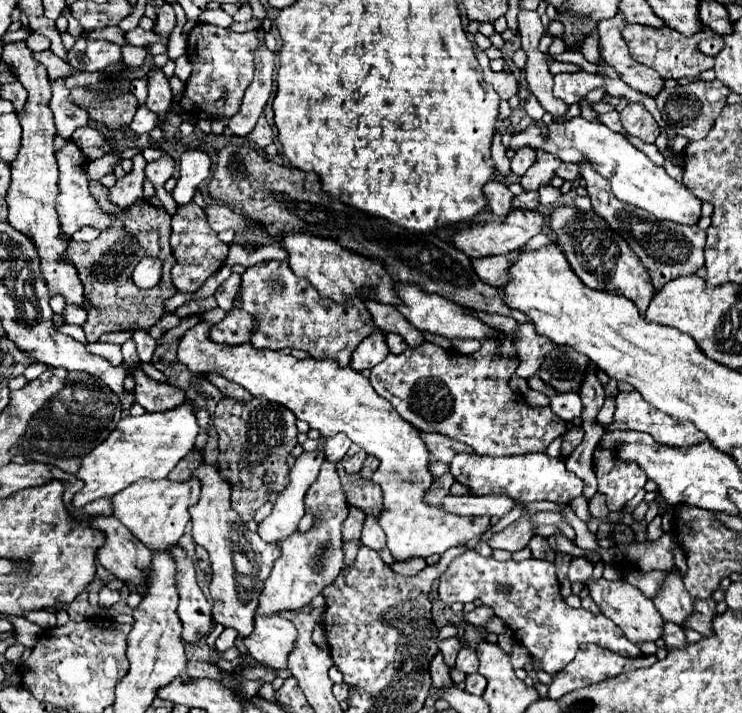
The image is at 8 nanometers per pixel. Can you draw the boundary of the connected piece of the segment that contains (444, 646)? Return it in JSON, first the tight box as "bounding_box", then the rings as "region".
{"bounding_box":[438,637,462,667],"region":[[[450,637],[450,639],[444,639],[444,641],[440,641],[438,645],[440,645],[440,653],[442,653],[442,657],[444,657],[446,665],[454,667],[456,655],[458,655],[458,651],[462,649],[462,641],[460,641],[458,637]]]}

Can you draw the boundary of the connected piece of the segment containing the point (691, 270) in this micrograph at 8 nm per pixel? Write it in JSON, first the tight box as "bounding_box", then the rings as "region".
{"bounding_box":[578,161,706,289],"region":[[[588,161],[578,163],[578,171],[580,177],[586,179],[586,191],[592,199],[592,209],[596,209],[596,213],[600,213],[600,217],[604,217],[604,221],[628,241],[628,245],[636,251],[636,255],[648,269],[652,285],[656,289],[662,289],[668,281],[680,275],[694,275],[704,265],[706,231],[702,231],[698,225],[678,225],[672,221],[660,221],[648,215],[644,209],[616,199],[610,191],[608,181],[600,173],[596,173]]]}

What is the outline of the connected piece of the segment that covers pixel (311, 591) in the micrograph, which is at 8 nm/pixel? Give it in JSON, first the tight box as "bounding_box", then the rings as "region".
{"bounding_box":[256,461,348,617],"region":[[[324,461],[318,479],[310,485],[306,493],[306,511],[312,513],[320,523],[316,529],[310,529],[306,533],[294,533],[292,537],[278,543],[282,555],[274,563],[270,577],[264,581],[264,587],[260,591],[260,605],[256,609],[256,613],[262,617],[272,617],[284,611],[302,609],[326,585],[330,585],[336,579],[336,573],[340,573],[344,565],[342,523],[348,517],[348,501],[342,493],[334,463]]]}

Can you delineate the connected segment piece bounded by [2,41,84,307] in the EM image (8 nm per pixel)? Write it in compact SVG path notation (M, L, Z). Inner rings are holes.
M24 41L18 43L6 43L2 61L8 65L10 73L22 83L22 87L28 91L26 107L22 113L18 113L20 125L22 125L22 145L12 161L12 185L8 189L8 223L16 227L22 233L28 233L32 237L38 253L40 253L40 269L48 283L50 295L62 295L66 303L74 303L78 307L84 307L84 293L78 279L78 273L72 263L64 261L64 253L68 249L66 241L60 241L60 227L56 217L56 193L58 193L58 165L54 155L54 137L56 137L56 125L52 111L48 107L52 89L48 71L42 63L34 59L34 53L26 47Z

